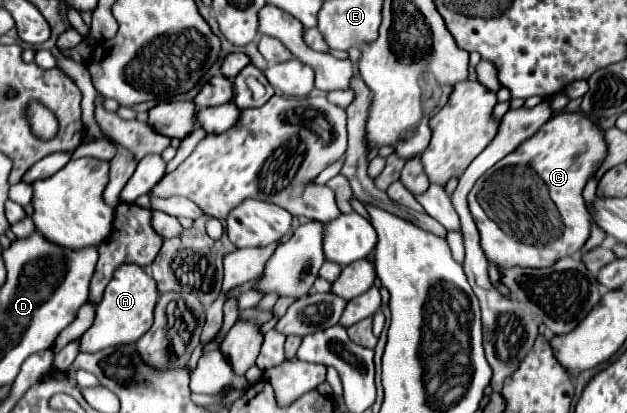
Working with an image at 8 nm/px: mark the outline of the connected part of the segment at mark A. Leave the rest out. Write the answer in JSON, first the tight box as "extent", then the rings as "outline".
{"extent":[80,265,156,353],"outline":[[[122,265],[120,269],[116,269],[112,281],[104,291],[102,301],[96,307],[92,327],[80,339],[80,351],[96,353],[112,345],[134,345],[152,327],[152,313],[156,301],[156,281],[152,281],[152,277],[136,265]]]}

